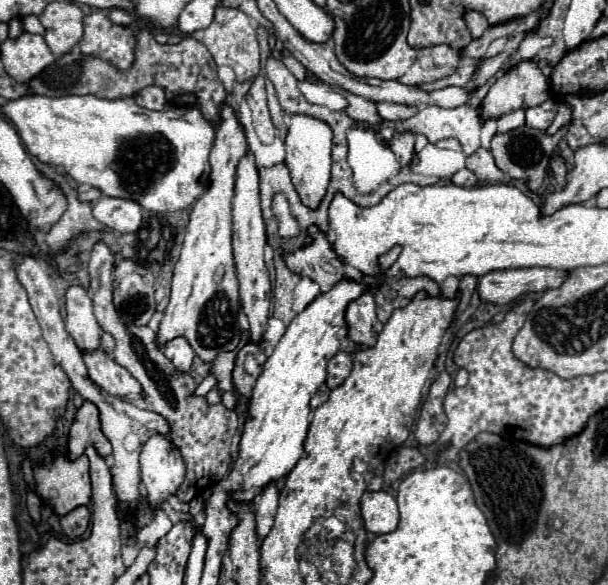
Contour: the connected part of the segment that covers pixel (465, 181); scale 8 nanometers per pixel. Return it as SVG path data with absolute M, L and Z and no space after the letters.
M465 167L465 169L461 169L459 173L453 175L453 183L461 185L461 187L473 187L473 185L477 183L477 177L475 177L473 171L469 171L469 169Z

